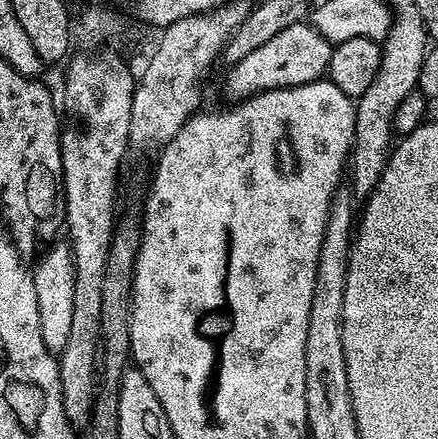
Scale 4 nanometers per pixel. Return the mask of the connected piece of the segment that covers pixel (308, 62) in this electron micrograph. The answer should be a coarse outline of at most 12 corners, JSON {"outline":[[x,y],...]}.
{"outline":[[298,21],[226,70],[246,99],[320,80],[331,42]]}

